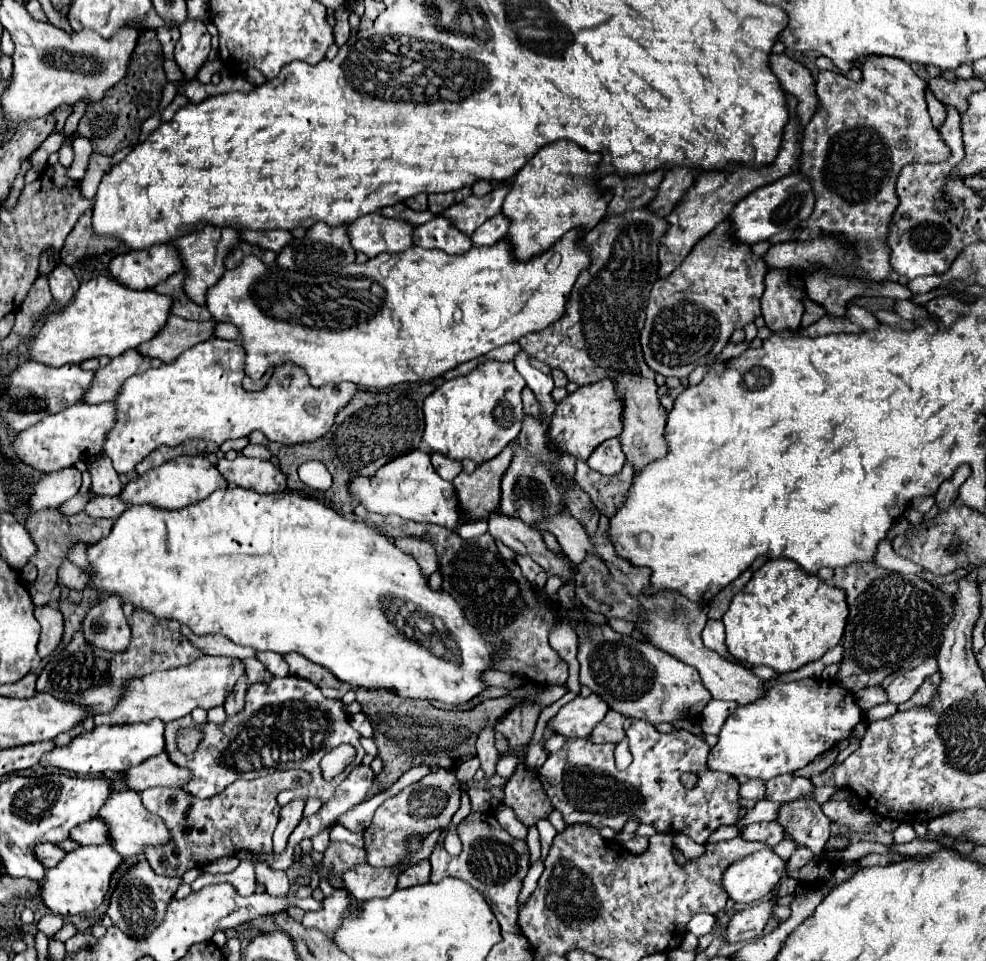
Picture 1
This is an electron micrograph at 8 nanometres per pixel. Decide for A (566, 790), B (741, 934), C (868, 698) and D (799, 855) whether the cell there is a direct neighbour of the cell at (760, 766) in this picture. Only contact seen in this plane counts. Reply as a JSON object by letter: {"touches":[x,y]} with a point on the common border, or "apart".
{"A":{"touches":[716,770]},"B":"apart","C":{"touches":[857,703]},"D":"apart"}

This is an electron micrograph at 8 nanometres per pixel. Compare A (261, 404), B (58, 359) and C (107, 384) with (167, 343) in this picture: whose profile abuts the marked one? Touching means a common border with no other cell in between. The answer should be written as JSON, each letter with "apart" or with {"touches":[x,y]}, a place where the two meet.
{"A":{"touches":[188,349]},"B":{"touches":[156,334]},"C":{"touches":[149,355]}}

